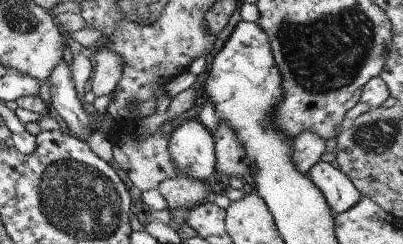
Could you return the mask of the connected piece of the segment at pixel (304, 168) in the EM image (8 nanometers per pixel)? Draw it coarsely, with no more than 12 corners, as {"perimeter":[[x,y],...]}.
{"perimeter":[[301,131],[291,144],[292,161],[305,174],[326,152],[325,139]]}

